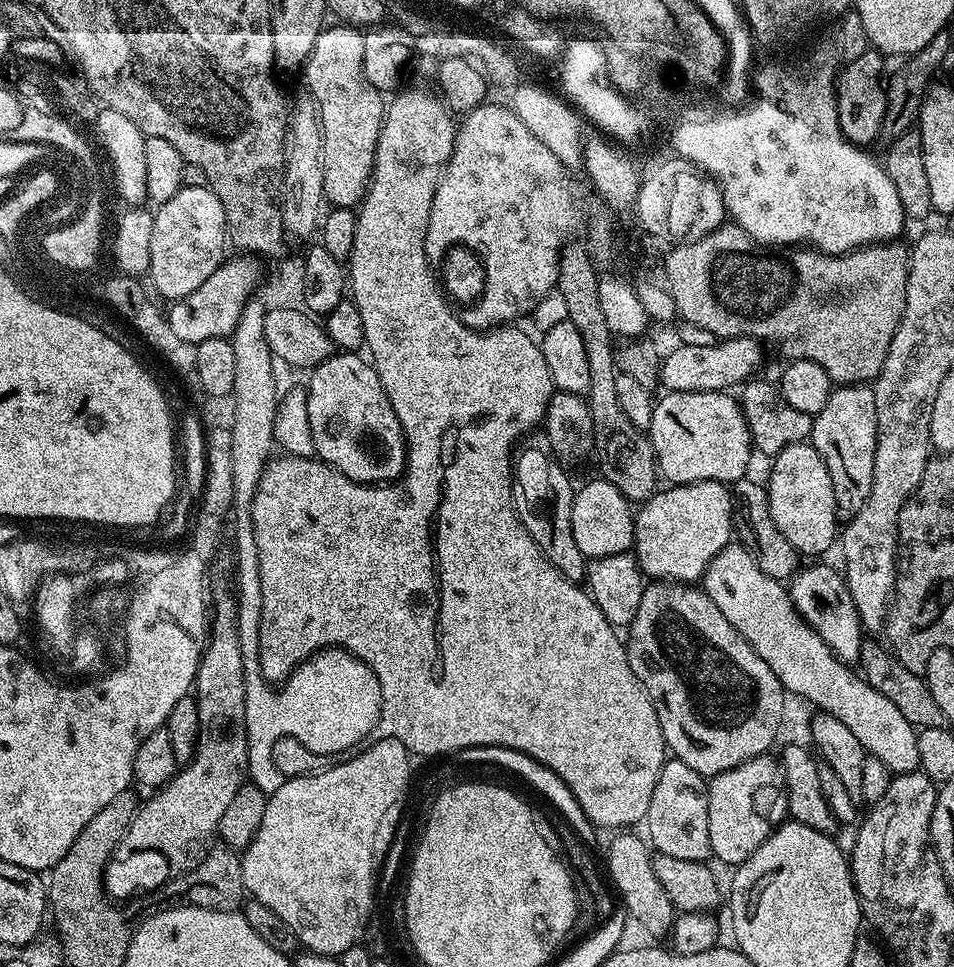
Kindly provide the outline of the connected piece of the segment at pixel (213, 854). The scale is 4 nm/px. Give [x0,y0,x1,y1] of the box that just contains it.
[147,847,246,913]

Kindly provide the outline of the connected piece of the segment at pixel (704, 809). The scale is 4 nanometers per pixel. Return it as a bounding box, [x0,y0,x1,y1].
[646,758,712,862]

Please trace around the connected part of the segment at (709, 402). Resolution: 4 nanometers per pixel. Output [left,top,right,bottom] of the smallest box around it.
[646,392,754,485]

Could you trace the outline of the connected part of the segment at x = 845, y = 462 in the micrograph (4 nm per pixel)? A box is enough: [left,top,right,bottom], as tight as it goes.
[810,384,876,518]

